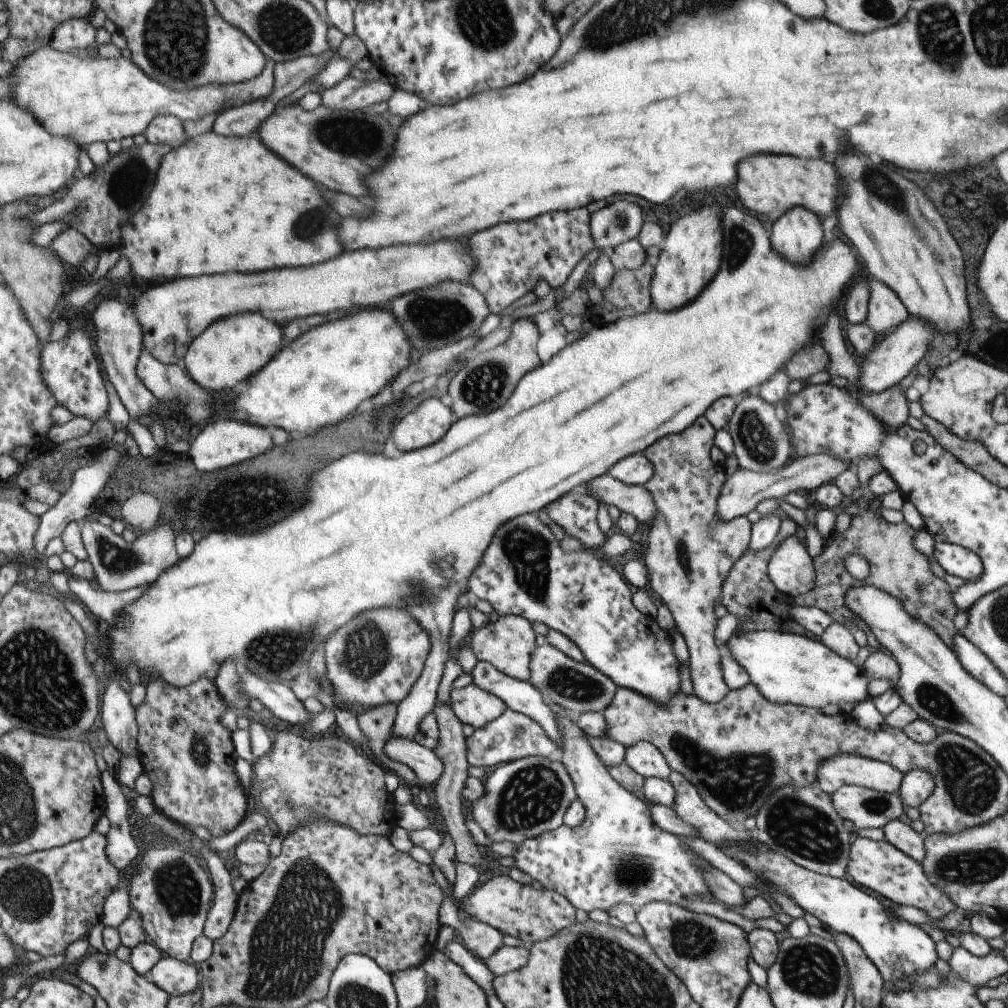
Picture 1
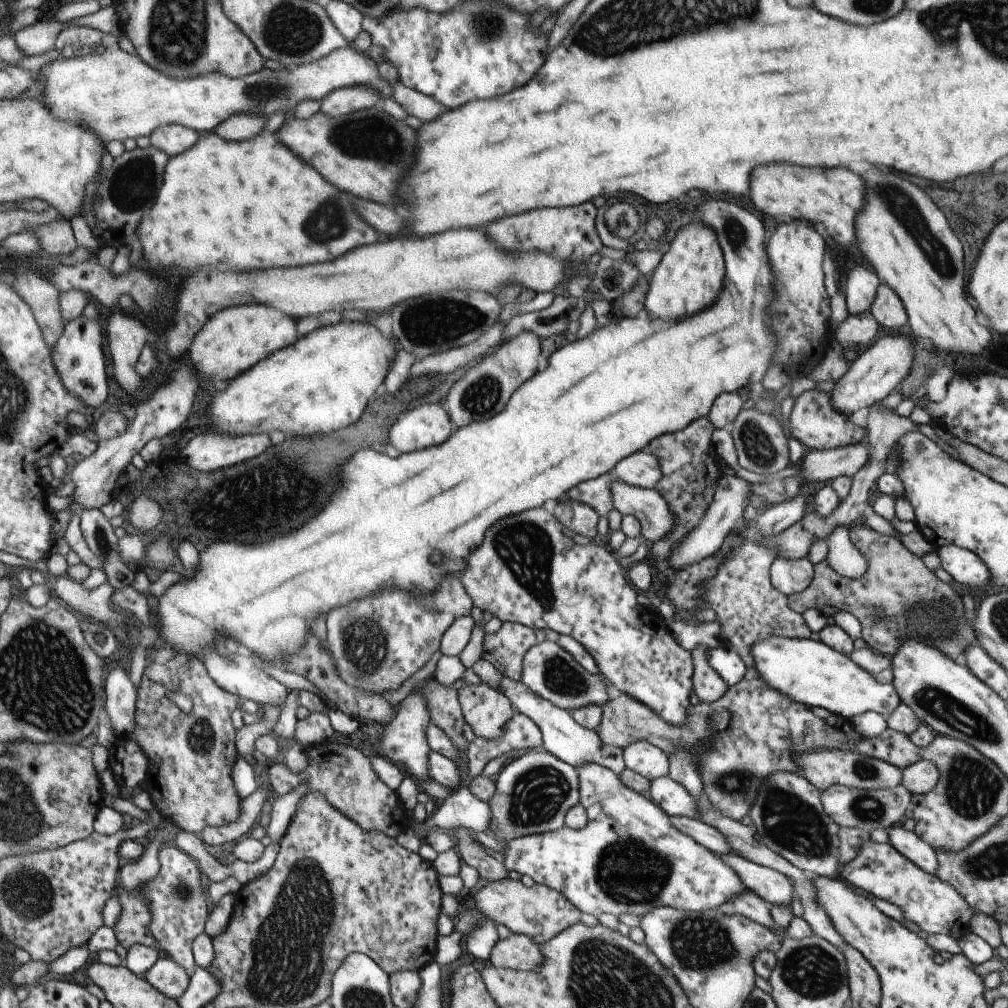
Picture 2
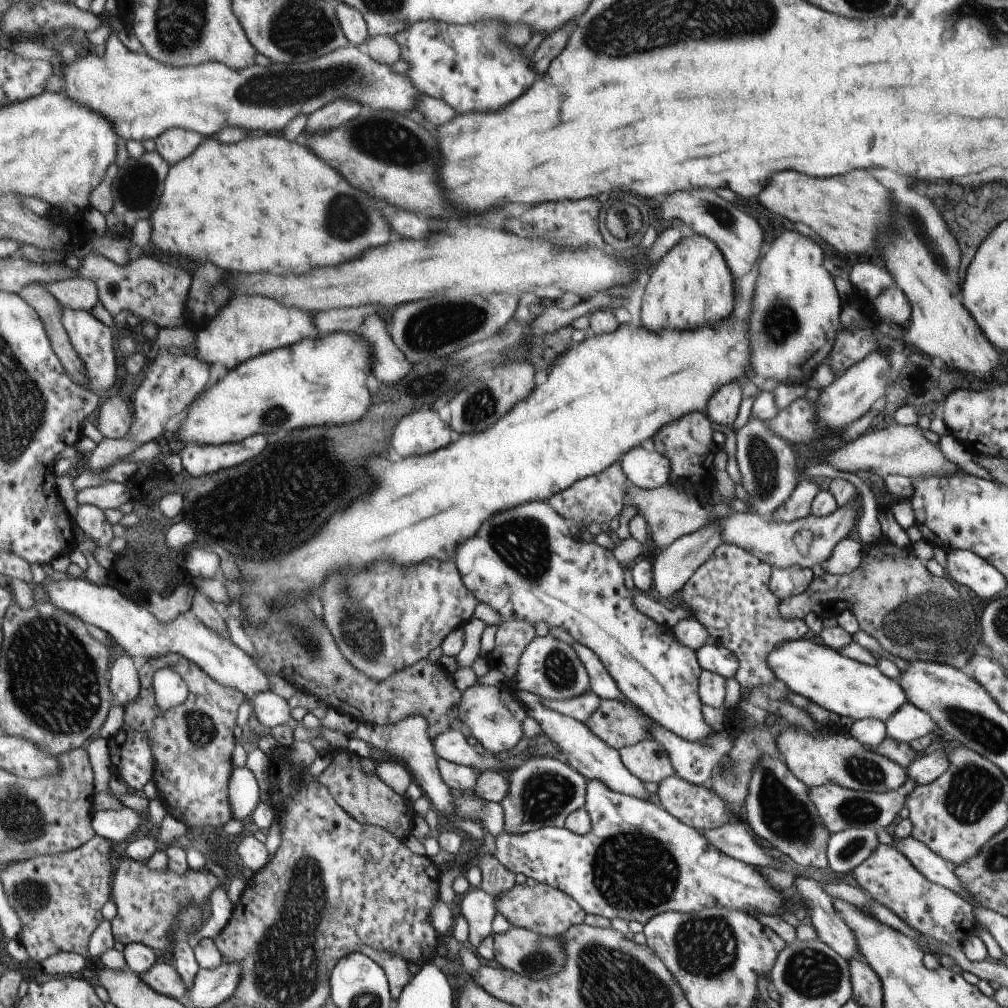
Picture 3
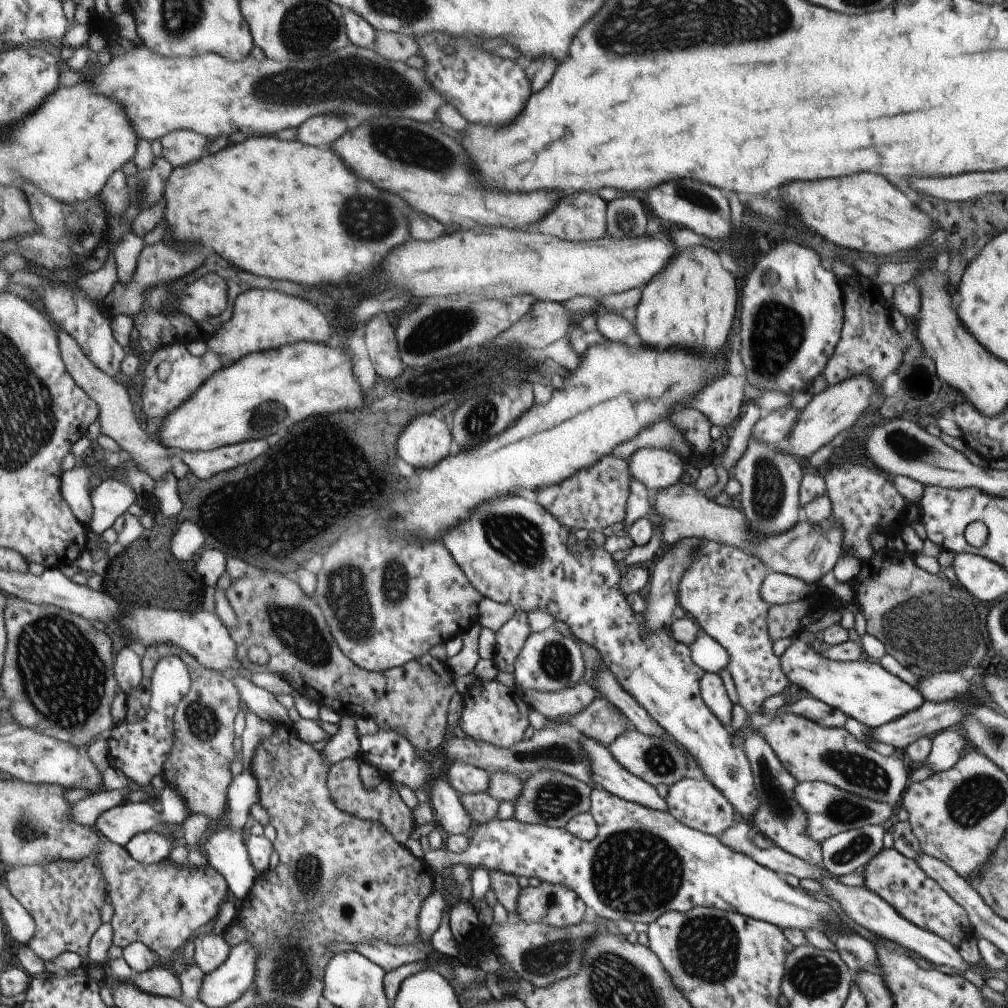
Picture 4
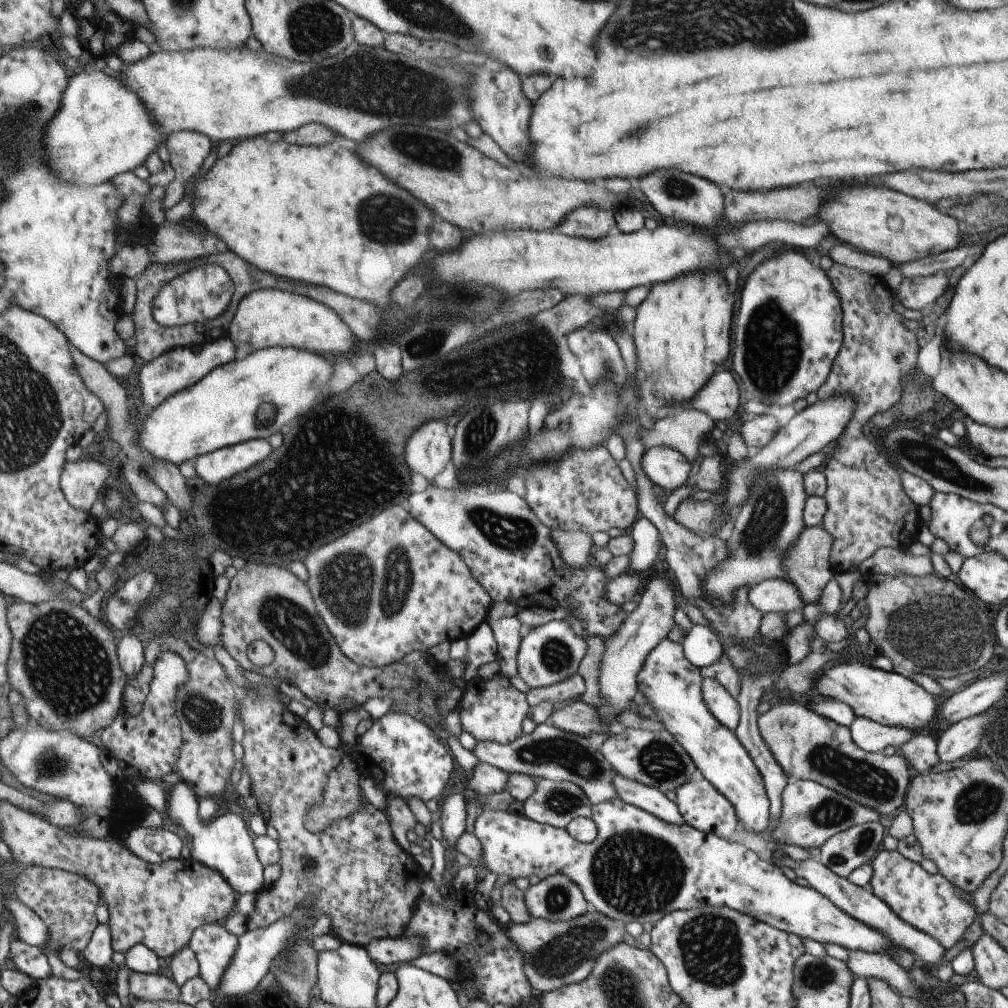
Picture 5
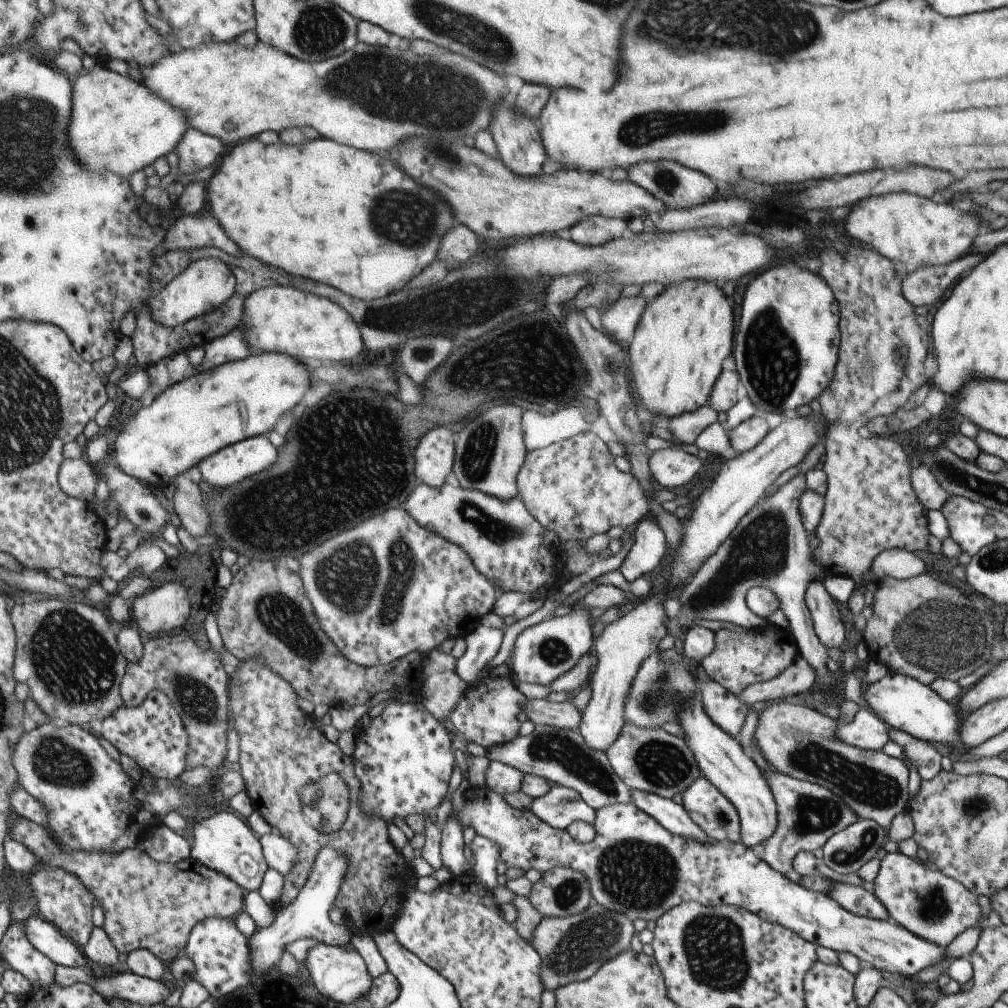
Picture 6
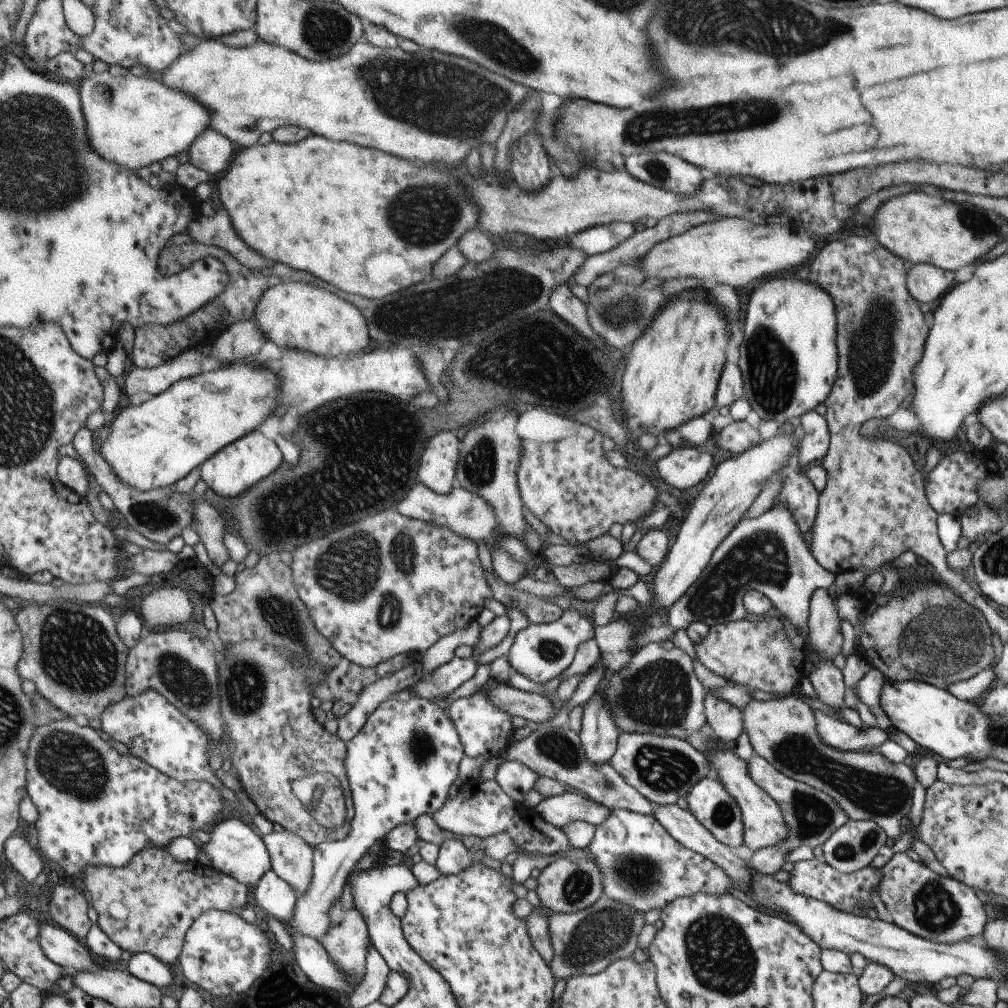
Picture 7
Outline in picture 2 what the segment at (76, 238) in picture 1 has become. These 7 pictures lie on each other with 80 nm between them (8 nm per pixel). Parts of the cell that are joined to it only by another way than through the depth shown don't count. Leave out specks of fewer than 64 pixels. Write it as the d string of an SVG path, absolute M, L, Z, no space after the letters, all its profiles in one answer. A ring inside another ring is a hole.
M69 220L53 222L41 228L33 228L31 231L33 230L37 232L36 235L40 238L42 247L49 255L68 257L80 248Z

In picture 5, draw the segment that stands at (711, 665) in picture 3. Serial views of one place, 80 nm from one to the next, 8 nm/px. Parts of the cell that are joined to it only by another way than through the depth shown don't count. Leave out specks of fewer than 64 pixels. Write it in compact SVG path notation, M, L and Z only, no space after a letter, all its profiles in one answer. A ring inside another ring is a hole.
M693 625L681 643L685 660L699 669L713 664L721 656L722 645L717 636L705 626Z

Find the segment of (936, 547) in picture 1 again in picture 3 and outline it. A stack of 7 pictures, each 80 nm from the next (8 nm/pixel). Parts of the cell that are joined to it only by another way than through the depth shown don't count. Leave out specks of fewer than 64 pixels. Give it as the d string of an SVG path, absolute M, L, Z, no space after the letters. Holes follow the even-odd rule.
M969 550L946 552L945 567L947 578L966 586L979 598L990 600L1005 589L1005 578L985 560Z

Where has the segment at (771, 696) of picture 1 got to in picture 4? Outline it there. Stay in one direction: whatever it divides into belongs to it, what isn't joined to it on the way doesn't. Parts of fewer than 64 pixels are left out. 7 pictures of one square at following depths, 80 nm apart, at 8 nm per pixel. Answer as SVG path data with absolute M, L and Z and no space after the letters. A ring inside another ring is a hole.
M802 630L791 637L790 645L781 654L778 665L787 681L811 694L813 699L841 710L845 716L867 727L879 727L907 712L915 712L925 700L916 687L909 686L897 676L889 674L875 659L837 662L819 656L812 635Z

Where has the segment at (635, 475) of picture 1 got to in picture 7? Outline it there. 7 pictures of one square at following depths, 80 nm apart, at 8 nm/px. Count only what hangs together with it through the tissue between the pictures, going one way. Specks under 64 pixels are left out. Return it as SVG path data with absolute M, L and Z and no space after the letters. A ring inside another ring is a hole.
M697 448L672 449L667 456L655 462L657 474L676 489L687 489L699 483L712 466L712 453Z

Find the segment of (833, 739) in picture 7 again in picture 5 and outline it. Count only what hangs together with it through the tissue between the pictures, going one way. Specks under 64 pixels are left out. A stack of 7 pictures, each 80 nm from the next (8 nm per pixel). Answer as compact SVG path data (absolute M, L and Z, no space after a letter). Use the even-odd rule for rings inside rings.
M855 716L848 730L851 742L861 750L871 753L882 751L886 746L893 746L899 751L901 744L916 734L911 728L881 725L863 716Z

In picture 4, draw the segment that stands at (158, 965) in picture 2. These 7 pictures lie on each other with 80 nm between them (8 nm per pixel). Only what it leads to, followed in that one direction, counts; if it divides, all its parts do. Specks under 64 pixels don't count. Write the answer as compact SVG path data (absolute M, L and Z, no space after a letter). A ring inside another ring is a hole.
M157 966L147 972L137 973L132 981L137 988L153 994L153 996L164 996L175 999L182 997L182 984L180 978L169 970Z

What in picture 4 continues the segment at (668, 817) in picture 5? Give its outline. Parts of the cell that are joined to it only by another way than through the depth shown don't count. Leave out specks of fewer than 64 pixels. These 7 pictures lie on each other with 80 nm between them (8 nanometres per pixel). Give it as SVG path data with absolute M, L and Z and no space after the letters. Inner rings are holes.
M579 736L577 740L583 752L587 754L587 760L589 760L587 764L598 787L621 800L645 806L657 812L667 812L667 804L657 794L655 788L623 770L613 760L613 756L609 756L605 746L587 736Z

